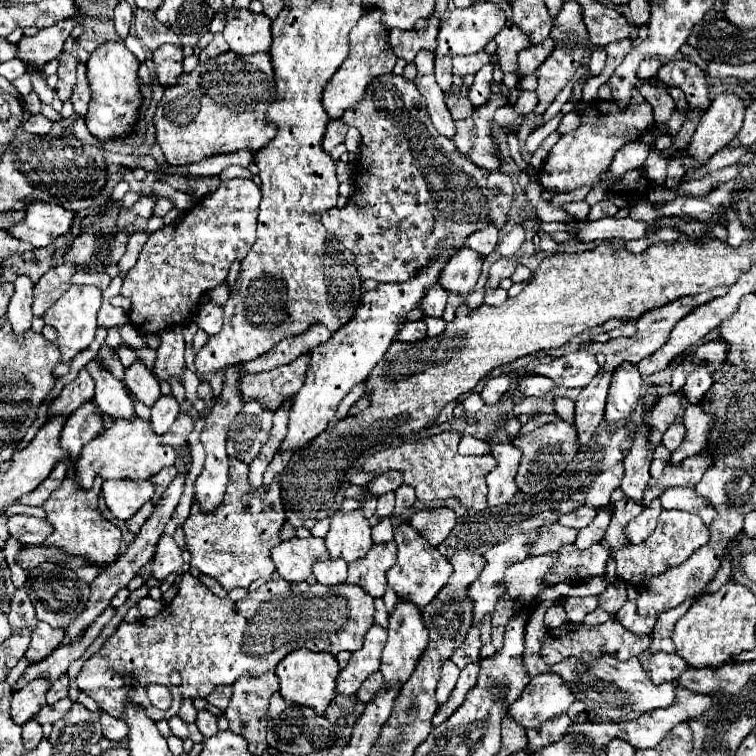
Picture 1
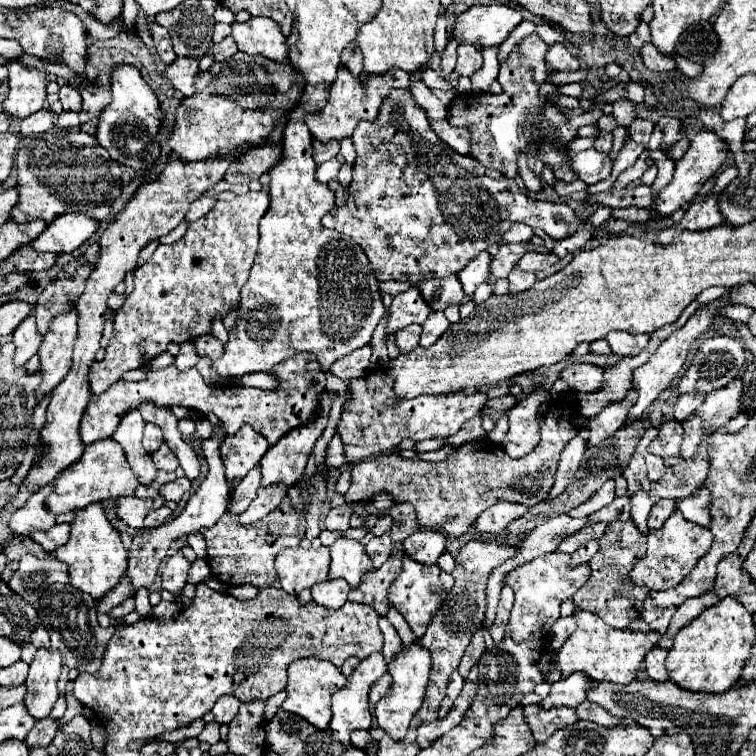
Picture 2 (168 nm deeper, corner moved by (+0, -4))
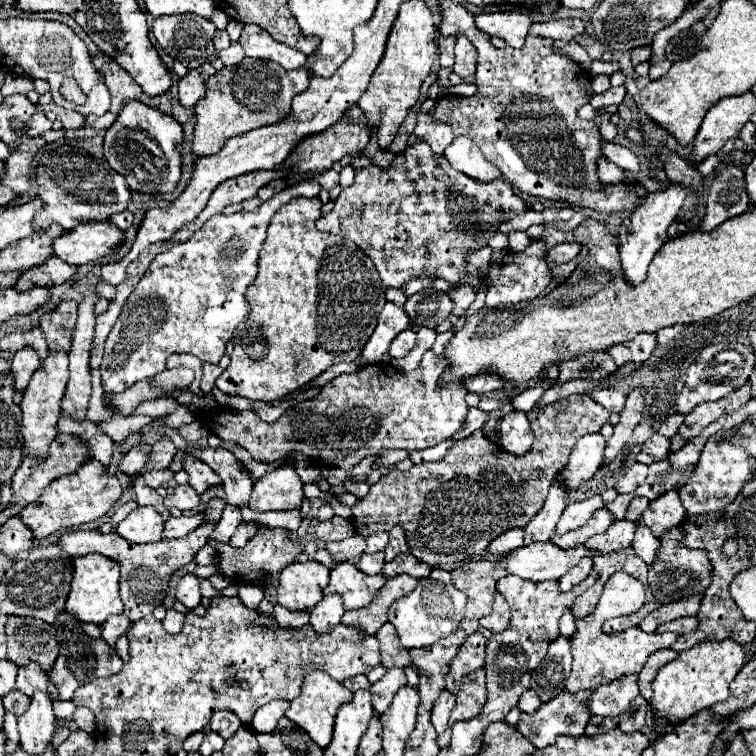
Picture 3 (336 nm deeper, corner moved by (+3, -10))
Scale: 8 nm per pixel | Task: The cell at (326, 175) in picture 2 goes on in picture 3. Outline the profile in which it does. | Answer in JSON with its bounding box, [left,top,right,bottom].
[100,169,339,393]

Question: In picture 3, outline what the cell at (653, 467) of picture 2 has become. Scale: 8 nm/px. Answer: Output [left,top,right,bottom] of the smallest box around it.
[614,463,648,493]

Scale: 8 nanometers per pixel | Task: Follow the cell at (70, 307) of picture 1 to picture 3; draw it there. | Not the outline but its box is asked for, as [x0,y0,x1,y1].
[20,351,68,459]

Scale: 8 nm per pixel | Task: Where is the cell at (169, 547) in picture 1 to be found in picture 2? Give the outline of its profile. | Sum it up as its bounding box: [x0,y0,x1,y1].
[161,551,189,593]

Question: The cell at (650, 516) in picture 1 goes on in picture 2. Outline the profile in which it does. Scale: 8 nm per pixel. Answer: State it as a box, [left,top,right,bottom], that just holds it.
[647,499,677,531]

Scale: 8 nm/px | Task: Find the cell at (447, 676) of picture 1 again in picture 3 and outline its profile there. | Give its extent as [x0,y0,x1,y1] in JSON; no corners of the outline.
[432,691,456,733]

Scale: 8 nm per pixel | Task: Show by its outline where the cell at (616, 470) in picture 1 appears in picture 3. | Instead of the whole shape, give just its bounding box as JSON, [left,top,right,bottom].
[556,495,604,535]

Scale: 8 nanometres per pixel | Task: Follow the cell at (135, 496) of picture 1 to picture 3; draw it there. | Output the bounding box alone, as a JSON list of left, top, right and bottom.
[118,507,164,543]

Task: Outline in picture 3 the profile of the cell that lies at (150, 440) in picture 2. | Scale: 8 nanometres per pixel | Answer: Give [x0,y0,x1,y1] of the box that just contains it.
[118,443,150,475]

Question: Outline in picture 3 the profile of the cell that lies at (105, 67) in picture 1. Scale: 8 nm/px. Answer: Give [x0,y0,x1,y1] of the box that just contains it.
[104,101,182,195]

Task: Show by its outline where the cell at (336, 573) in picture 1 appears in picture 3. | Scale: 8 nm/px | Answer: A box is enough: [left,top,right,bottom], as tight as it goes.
[310,595,344,633]

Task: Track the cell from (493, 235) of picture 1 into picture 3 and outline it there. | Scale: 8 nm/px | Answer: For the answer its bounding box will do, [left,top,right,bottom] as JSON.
[450,287,476,317]

